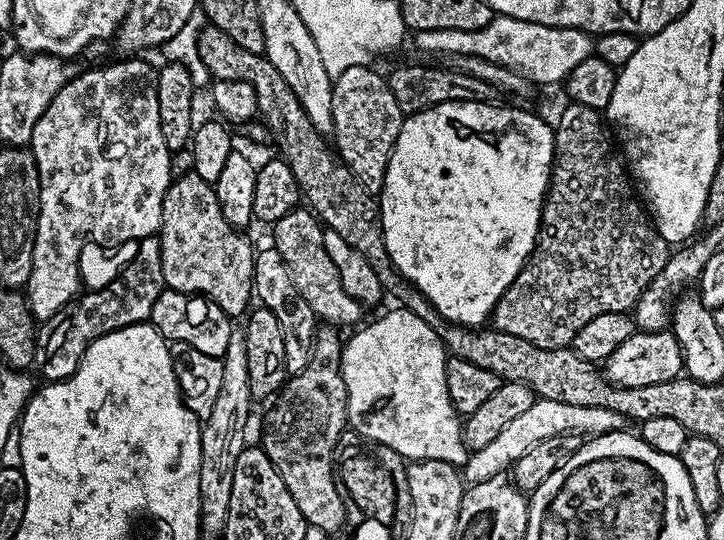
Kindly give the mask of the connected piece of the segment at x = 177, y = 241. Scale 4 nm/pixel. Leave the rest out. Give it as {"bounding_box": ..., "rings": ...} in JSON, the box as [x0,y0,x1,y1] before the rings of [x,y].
{"bounding_box":[162,171,258,321],"rings":[[[197,171],[185,176],[168,195],[164,211],[162,235],[165,260],[168,263],[169,285],[178,292],[188,292],[191,296],[210,298],[214,302],[218,302],[218,306],[222,306],[222,310],[226,310],[226,314],[232,321],[241,321],[251,311],[252,299],[256,293],[254,274],[256,273],[258,243],[256,244],[253,230],[252,224],[235,228],[227,221],[215,190],[215,179]]]}

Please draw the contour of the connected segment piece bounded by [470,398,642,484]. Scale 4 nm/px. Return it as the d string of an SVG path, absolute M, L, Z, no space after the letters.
M541 398L538 406L532 407L527 414L522 414L515 422L510 422L490 442L490 446L479 449L475 453L470 469L471 479L478 484L485 484L491 480L500 480L507 473L510 466L522 454L530 454L534 446L542 446L542 442L547 440L593 440L595 436L626 436L636 438L641 435L642 422L634 418L632 414L625 414L622 410L610 410L609 408L599 408L598 406L574 406L570 402L558 402Z

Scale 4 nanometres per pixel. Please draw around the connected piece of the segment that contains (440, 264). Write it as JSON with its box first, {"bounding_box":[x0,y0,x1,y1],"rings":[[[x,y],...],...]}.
{"bounding_box":[382,98,552,318],"rings":[[[484,98],[451,100],[433,108],[423,108],[421,112],[405,115],[404,125],[398,134],[398,142],[394,146],[392,156],[388,160],[382,185],[388,242],[392,248],[392,257],[397,264],[452,318],[476,318],[472,316],[488,312],[492,300],[508,285],[508,279],[516,273],[520,259],[530,250],[536,233],[536,223],[540,221],[540,203],[544,197],[544,186],[548,183],[548,159],[552,156],[552,137],[549,129],[544,129],[540,123],[539,119],[522,116],[519,112],[513,112],[511,108],[505,108]]]}

